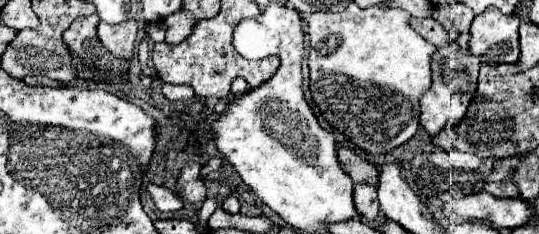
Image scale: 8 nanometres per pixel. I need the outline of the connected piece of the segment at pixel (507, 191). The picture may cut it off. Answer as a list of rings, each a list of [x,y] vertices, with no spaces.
[[[511,156],[511,158],[501,158],[495,160],[495,168],[491,172],[491,178],[487,178],[485,190],[493,196],[501,198],[515,198],[519,196],[519,188],[513,182],[513,172],[517,162],[521,162],[523,156]]]

